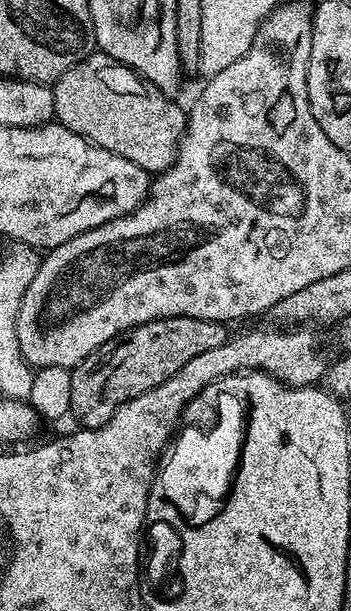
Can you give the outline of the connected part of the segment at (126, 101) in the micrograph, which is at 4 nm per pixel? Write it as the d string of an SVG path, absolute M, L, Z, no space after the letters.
M95 50L76 62L76 66L69 68L52 84L52 103L57 123L104 150L112 150L112 154L120 154L120 158L128 158L128 162L136 162L136 166L151 174L163 172L172 166L178 153L178 144L186 132L188 112L178 102L177 99L165 96L156 86L147 84L127 64L114 60L101 50Z

